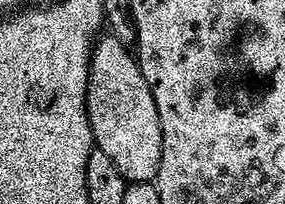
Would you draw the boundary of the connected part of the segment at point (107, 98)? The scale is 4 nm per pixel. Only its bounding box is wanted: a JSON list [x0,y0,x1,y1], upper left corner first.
[88,34,162,182]

